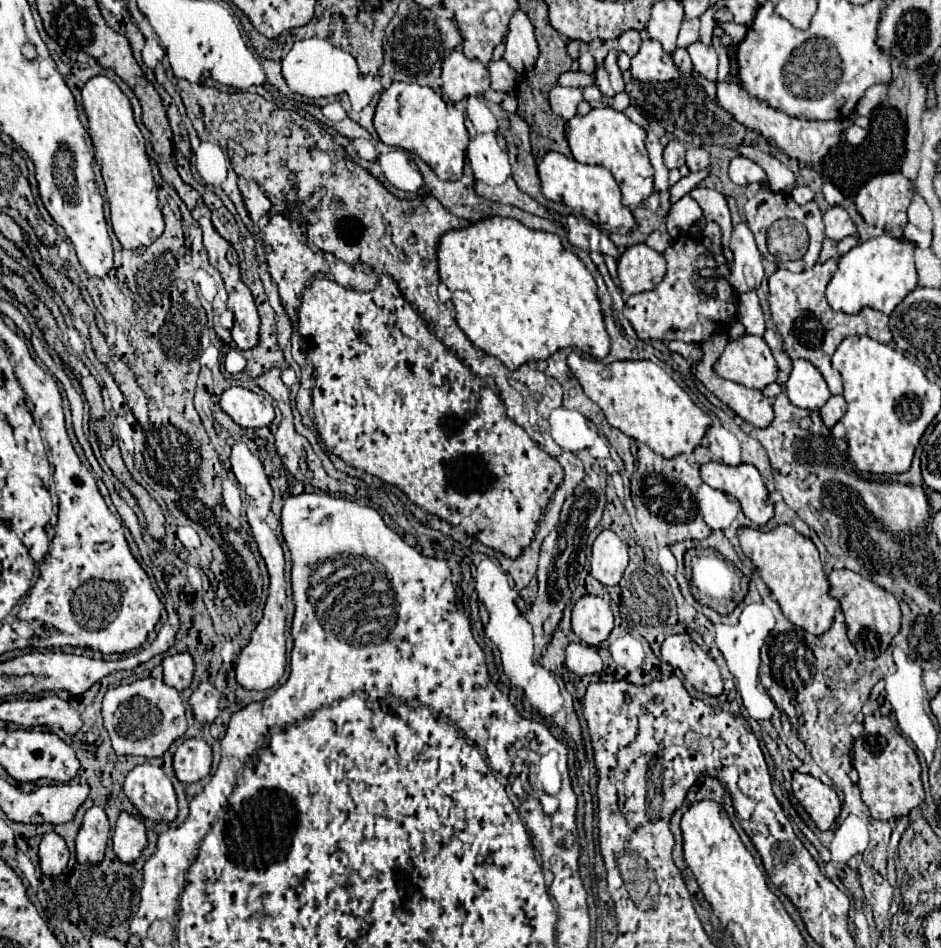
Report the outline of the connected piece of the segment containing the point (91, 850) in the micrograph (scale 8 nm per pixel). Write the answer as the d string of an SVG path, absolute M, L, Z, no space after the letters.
M94 805L86 811L84 823L76 837L76 861L80 865L98 865L104 859L106 843L110 837L108 817L102 807Z

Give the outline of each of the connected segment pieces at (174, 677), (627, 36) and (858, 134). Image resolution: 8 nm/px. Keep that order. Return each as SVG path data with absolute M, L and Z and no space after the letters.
M176 653L176 655L166 655L162 661L164 667L164 683L184 691L190 687L192 683L192 675L194 675L194 661L190 657L190 653Z
M630 29L630 31L622 33L622 35L620 35L620 39L618 39L620 49L622 49L622 51L626 51L630 57L638 53L640 43L642 43L642 39L640 39L640 33L638 33L636 29Z
M850 125L848 129L844 129L844 135L846 135L846 141L848 141L848 143L858 145L858 143L862 143L862 141L864 141L866 131L864 131L862 127L858 127L858 125Z

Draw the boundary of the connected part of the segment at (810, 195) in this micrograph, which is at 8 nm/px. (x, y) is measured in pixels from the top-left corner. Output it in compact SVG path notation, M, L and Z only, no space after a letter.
M794 187L790 195L792 195L792 199L794 199L796 203L800 203L800 205L804 205L804 203L808 203L808 201L814 199L814 191L810 191L808 187Z

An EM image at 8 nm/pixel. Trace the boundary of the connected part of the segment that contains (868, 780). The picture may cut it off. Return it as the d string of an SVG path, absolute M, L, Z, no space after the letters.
M866 715L864 733L854 739L852 765L858 771L858 787L862 801L868 805L874 819L888 821L906 817L924 801L920 779L920 761L910 743L896 731L896 725L884 715Z

